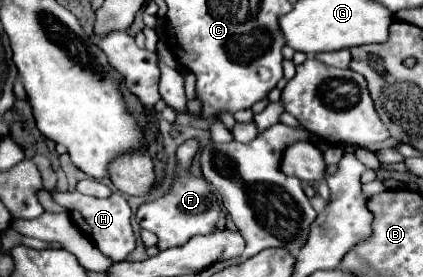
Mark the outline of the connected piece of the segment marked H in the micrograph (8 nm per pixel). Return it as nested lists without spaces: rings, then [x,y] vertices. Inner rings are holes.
[[[51,192],[53,202],[57,202],[59,206],[71,210],[69,216],[73,220],[73,224],[95,242],[95,246],[109,258],[125,258],[133,248],[135,248],[135,236],[133,236],[133,228],[131,228],[131,210],[127,200],[115,192],[109,198],[93,198],[93,196],[85,196],[81,192]]]

